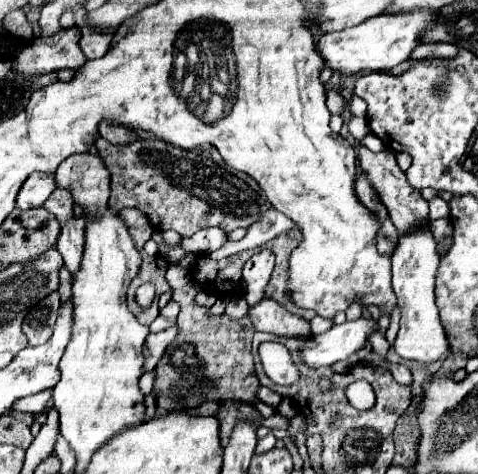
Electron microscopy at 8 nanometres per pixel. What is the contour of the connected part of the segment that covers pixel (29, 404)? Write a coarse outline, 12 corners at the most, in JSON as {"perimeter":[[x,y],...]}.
{"perimeter":[[49,391],[15,403],[17,411],[41,413],[51,397]]}

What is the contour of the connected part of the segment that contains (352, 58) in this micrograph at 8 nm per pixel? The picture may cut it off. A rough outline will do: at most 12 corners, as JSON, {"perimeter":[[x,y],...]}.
{"perimeter":[[431,11],[377,15],[321,35],[317,53],[339,75],[409,59]]}

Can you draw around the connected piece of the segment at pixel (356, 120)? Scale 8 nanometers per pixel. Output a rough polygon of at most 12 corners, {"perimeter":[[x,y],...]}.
{"perimeter":[[353,116],[349,133],[361,141],[370,133],[366,118]]}

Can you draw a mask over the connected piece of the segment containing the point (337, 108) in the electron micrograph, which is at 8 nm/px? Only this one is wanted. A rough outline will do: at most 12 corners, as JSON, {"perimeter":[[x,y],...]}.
{"perimeter":[[327,93],[327,107],[331,113],[343,113],[343,97],[339,93]]}

